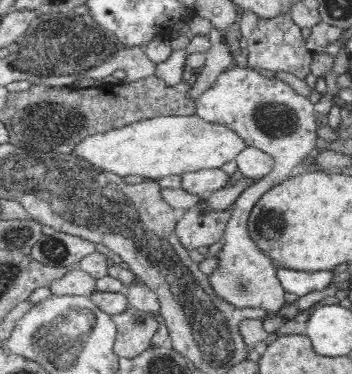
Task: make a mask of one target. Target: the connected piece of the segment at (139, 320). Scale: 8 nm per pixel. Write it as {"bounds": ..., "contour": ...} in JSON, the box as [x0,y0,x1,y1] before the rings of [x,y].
{"bounds":[113,307,159,358],"contour":[[[130,307],[113,316],[118,331],[113,351],[117,356],[135,358],[139,356],[153,340],[159,330],[159,322],[153,314],[147,314]]]}

